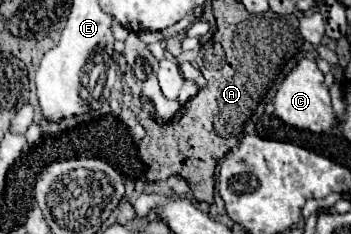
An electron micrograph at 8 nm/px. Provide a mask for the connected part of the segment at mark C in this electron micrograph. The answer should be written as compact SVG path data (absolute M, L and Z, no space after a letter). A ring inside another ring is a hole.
M300 59L296 69L292 69L280 83L274 95L274 113L292 127L308 129L312 133L324 133L334 127L334 111L330 103L328 87L324 85L324 73L316 67L314 59Z

